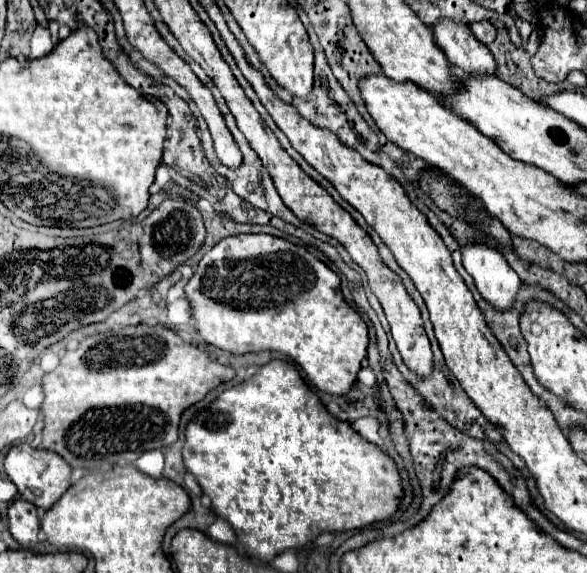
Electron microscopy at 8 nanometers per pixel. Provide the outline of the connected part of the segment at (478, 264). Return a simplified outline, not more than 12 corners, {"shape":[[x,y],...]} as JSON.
{"shape":[[468,241],[462,265],[490,305],[512,305],[522,281],[498,249]]}

